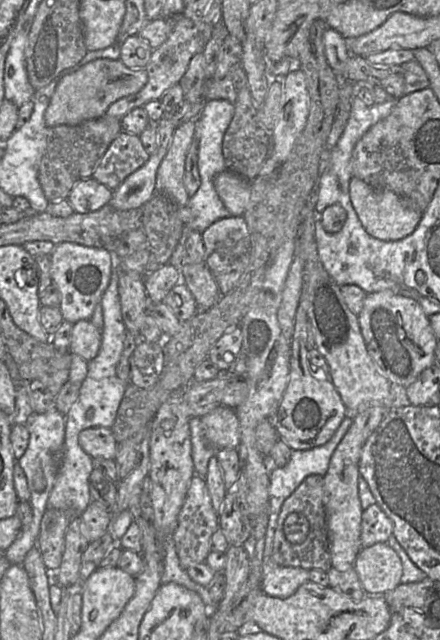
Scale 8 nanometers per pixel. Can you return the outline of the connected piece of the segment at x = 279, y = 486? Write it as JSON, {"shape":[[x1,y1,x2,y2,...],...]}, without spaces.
{"shape":[[345,416,341,424,335,431,332,438,325,444,308,449,308,450,293,450,288,463,283,467,275,466,269,473,269,507,270,514,269,524,265,538,258,539,256,543,255,556,257,559,262,559,263,556,270,556,272,552,272,543,274,539,274,532,277,523,279,511,283,502,294,492,294,490,301,484,301,482,310,475,322,475,324,476,328,470,330,459,334,453,337,445,340,443,344,435,347,433,353,422,353,418]]}

